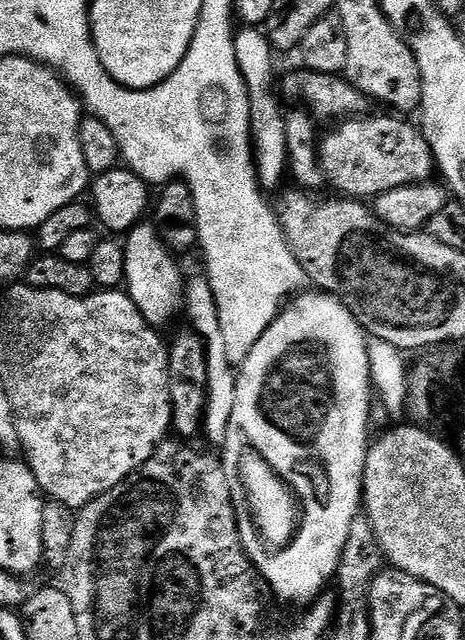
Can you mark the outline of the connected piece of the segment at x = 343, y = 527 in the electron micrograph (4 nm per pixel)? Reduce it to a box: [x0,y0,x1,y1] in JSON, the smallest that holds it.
[220,291,372,605]

